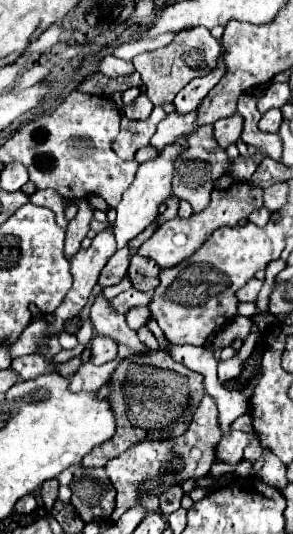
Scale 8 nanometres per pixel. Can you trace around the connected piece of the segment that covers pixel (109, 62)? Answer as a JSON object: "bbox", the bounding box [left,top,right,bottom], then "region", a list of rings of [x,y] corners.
{"bbox":[99,56,135,78],"region":[[[115,56],[103,58],[99,62],[99,68],[101,68],[101,74],[105,74],[109,78],[127,76],[127,74],[133,74],[135,72],[135,66],[129,60],[121,60],[121,58],[115,58]]]}

